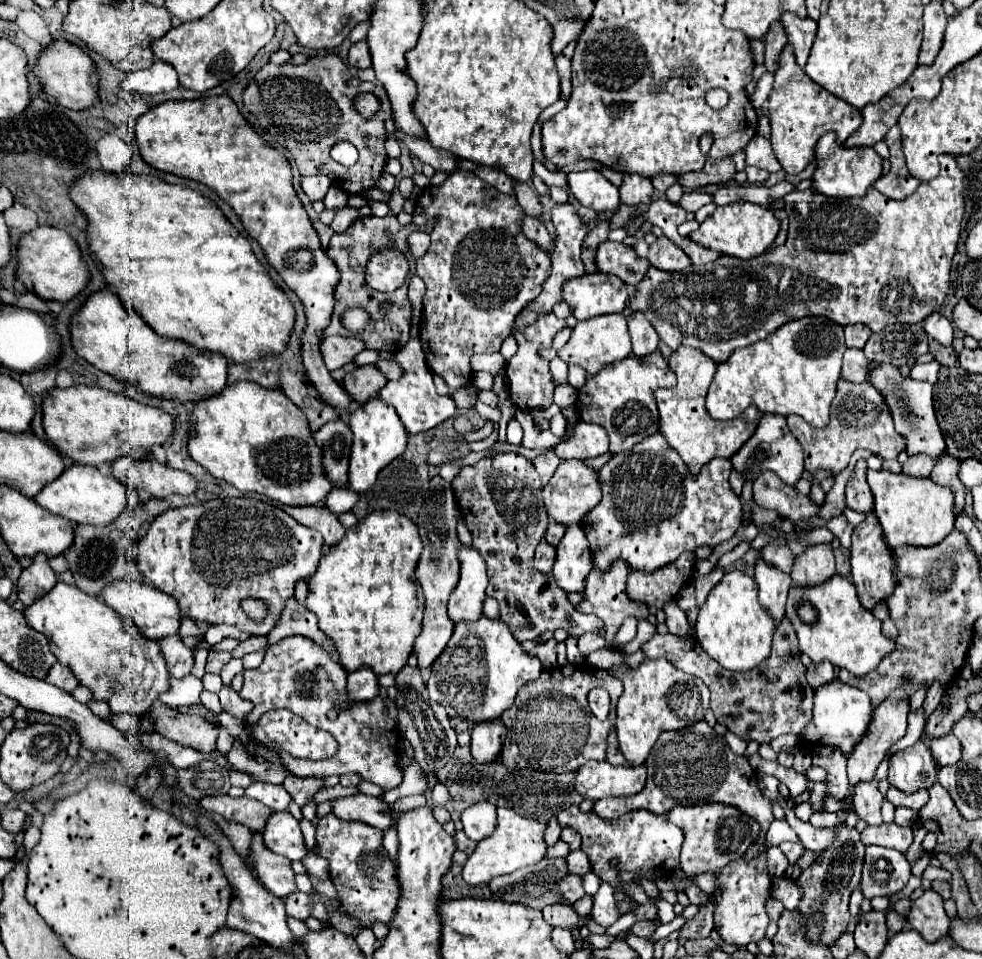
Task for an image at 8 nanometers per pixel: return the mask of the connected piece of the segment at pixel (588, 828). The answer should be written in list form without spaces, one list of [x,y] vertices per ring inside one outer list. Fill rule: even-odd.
[[[572,805],[558,813],[558,823],[562,827],[570,825],[578,829],[578,833],[582,835],[582,851],[588,855],[594,873],[598,873],[602,881],[610,883],[616,889],[616,897],[622,903],[622,911],[628,909],[628,903],[632,899],[620,887],[618,875],[624,881],[632,881],[634,875],[656,879],[656,877],[668,875],[668,873],[658,873],[658,871],[670,871],[678,865],[678,855],[680,855],[684,833],[680,827],[670,823],[666,815],[654,815],[650,811],[638,809],[638,811],[630,811],[628,815],[622,815],[616,821],[608,821],[608,819],[602,819],[600,815],[594,815],[594,811],[582,813],[578,805]],[[612,859],[618,859],[618,867],[610,867]]]

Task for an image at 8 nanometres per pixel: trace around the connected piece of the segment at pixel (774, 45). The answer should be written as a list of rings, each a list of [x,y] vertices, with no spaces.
[[[780,21],[770,25],[770,29],[764,37],[764,43],[766,43],[766,61],[764,61],[764,65],[770,73],[774,73],[778,69],[778,55],[786,45],[786,35],[784,35],[784,29],[782,29]]]

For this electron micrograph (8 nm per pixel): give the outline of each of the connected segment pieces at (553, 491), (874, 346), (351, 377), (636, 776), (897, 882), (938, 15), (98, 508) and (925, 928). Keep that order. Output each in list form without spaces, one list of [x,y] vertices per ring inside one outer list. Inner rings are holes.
[[[562,461],[548,485],[542,489],[542,501],[546,505],[548,515],[566,527],[570,523],[580,523],[586,513],[590,513],[600,503],[600,497],[602,491],[598,483],[598,473],[590,469],[584,461]]]
[[[920,323],[888,325],[882,333],[872,333],[864,345],[864,355],[868,361],[912,365],[916,357],[928,353],[928,335]]]
[[[364,365],[358,367],[354,371],[350,371],[342,385],[344,389],[352,395],[352,399],[356,403],[366,403],[368,399],[376,397],[378,391],[388,383],[386,375],[382,375],[382,371],[376,365]]]
[[[588,761],[576,771],[574,789],[580,797],[598,801],[604,797],[626,797],[642,791],[646,767],[614,767],[608,761]]]
[[[868,845],[862,869],[862,893],[866,899],[876,895],[894,895],[910,879],[908,859],[888,847]]]
[[[930,1],[924,5],[924,39],[920,49],[920,65],[930,65],[938,55],[938,49],[944,39],[946,29],[946,13],[938,1]]]
[[[78,463],[70,465],[64,475],[60,475],[60,479],[48,483],[34,501],[48,509],[52,515],[62,515],[76,525],[110,525],[120,517],[124,509],[128,509],[126,485],[122,481],[102,473],[96,467],[86,467]]]
[[[932,889],[914,899],[908,921],[912,929],[920,931],[928,943],[936,943],[950,931],[950,917],[944,911],[944,899]]]

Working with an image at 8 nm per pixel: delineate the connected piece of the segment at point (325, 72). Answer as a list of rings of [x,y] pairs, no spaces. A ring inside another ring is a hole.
[[[328,55],[328,61],[326,61],[326,57],[314,57],[314,59],[306,61],[304,65],[268,63],[254,75],[252,83],[244,89],[242,97],[244,97],[244,107],[258,119],[260,137],[274,149],[290,151],[290,155],[294,157],[294,161],[298,165],[300,175],[328,175],[334,185],[340,185],[342,189],[346,189],[352,195],[360,195],[364,191],[378,187],[378,179],[384,171],[386,157],[388,157],[384,151],[384,141],[386,141],[384,117],[390,117],[390,101],[388,101],[382,85],[364,83],[358,77],[354,77],[338,55]],[[362,93],[374,93],[382,105],[382,109],[370,119],[364,119],[354,109],[354,99],[356,99],[356,95],[362,95]],[[338,141],[350,141],[358,149],[360,159],[356,165],[344,167],[330,157],[330,149]]]

